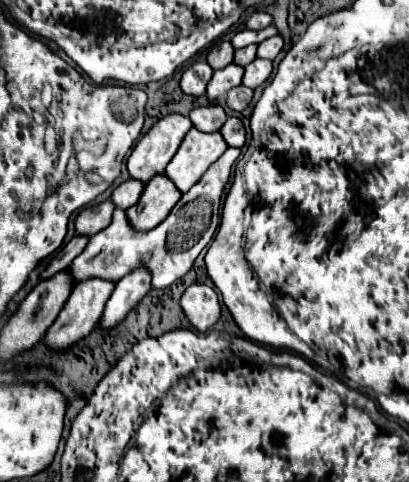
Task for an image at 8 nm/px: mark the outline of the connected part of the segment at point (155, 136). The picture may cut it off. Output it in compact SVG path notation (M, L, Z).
M170 114L158 120L138 140L126 162L130 178L148 184L154 176L162 174L190 128L190 118L182 114Z

